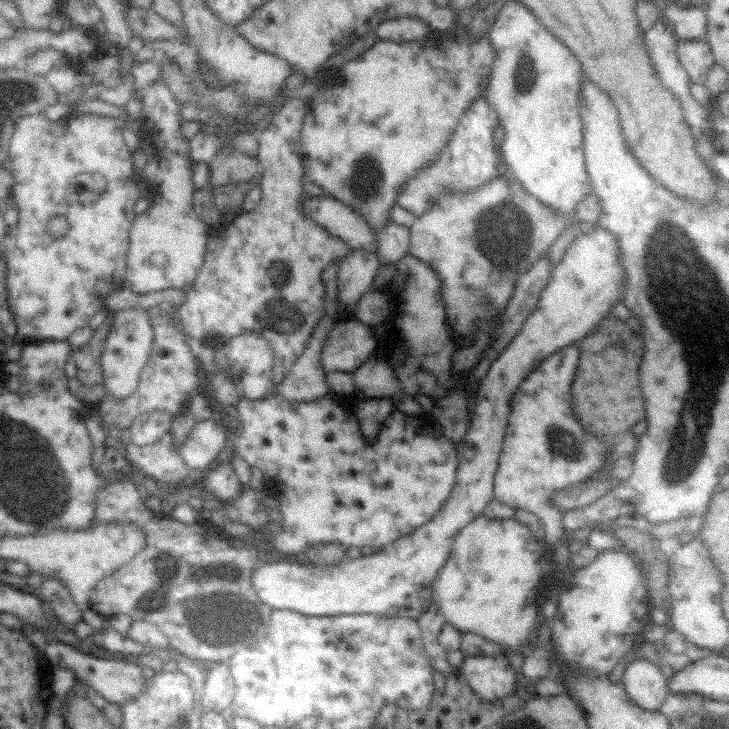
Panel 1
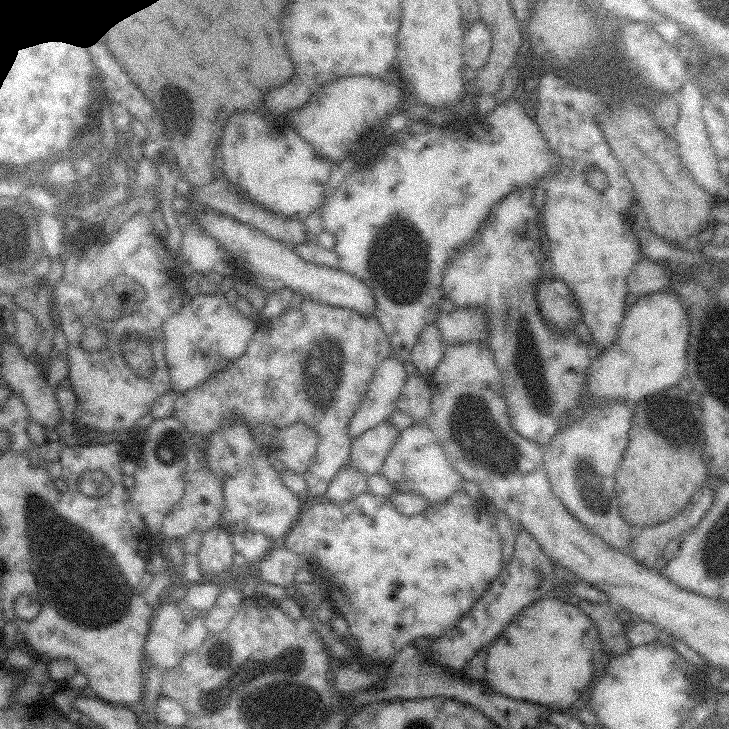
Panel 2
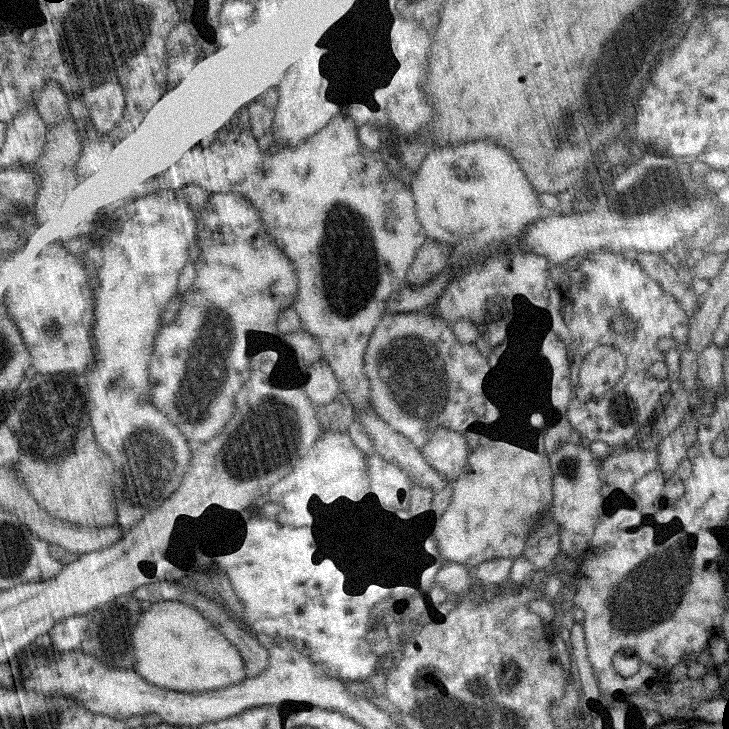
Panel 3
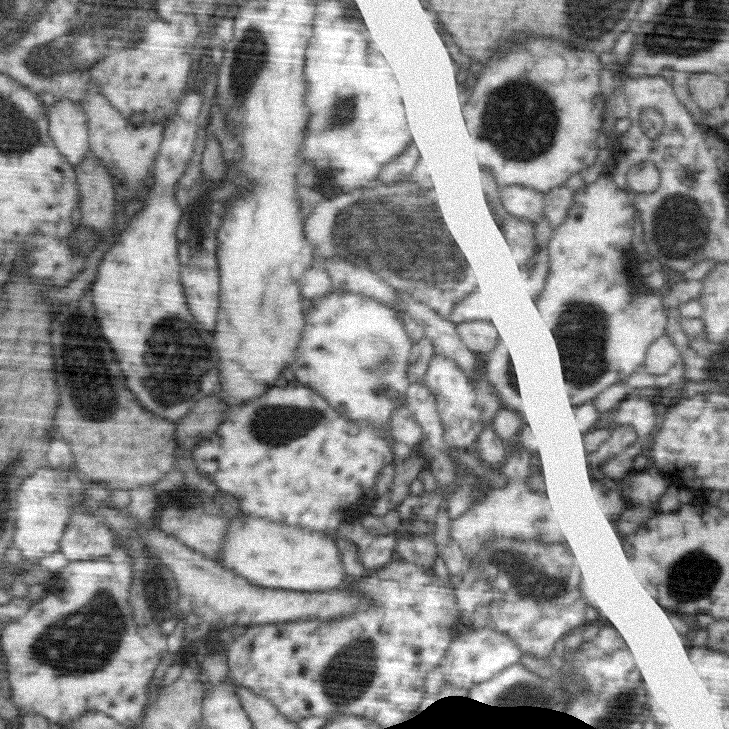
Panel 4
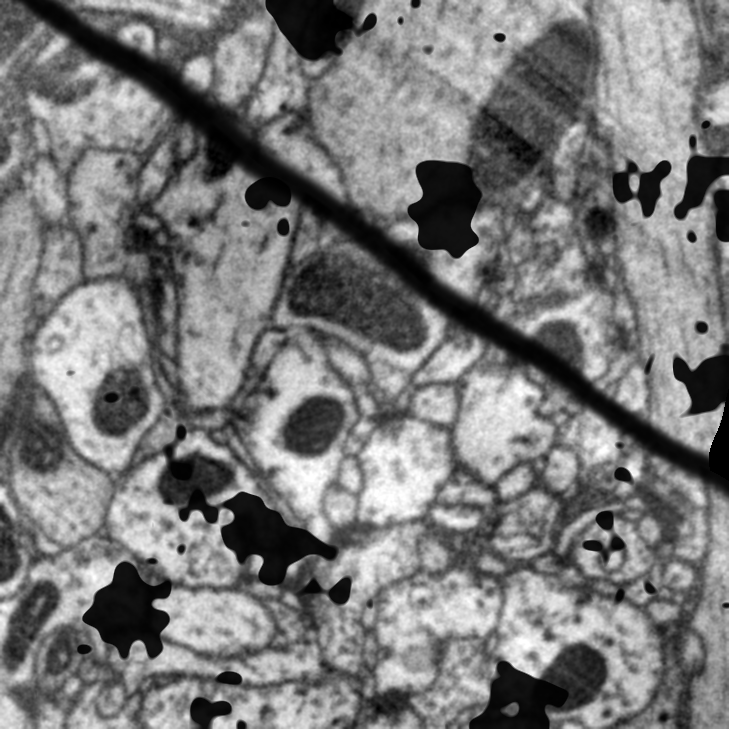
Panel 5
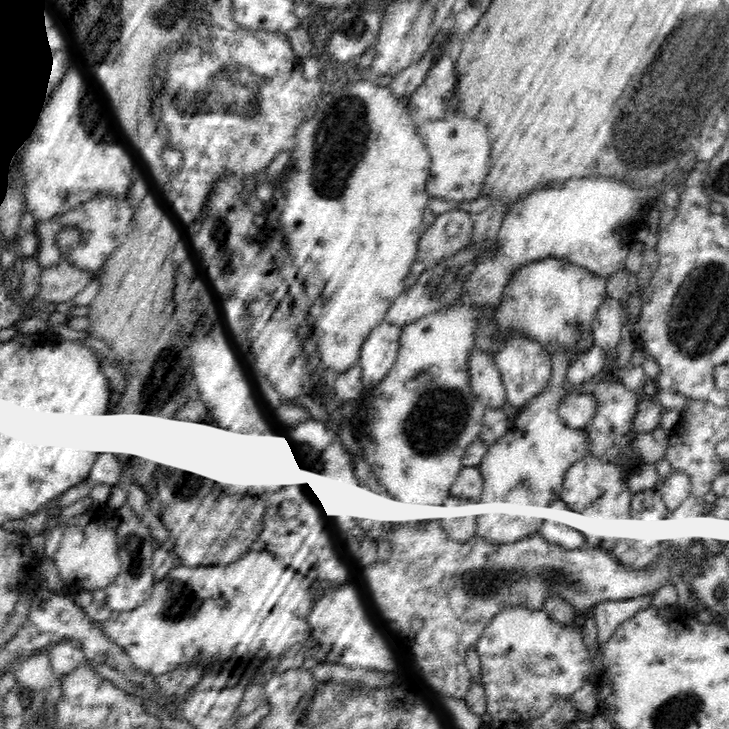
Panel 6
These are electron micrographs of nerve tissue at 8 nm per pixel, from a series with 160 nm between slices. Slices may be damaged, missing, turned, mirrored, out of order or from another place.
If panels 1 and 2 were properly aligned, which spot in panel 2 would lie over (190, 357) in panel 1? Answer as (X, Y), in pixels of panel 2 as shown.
(237, 450)

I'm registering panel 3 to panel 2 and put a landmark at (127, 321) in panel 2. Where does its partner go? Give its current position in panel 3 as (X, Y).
(611, 340)

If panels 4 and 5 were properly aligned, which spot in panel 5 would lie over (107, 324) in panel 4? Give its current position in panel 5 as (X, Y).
(54, 355)

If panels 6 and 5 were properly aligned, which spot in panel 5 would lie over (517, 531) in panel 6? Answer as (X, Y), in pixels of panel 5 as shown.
(403, 518)

